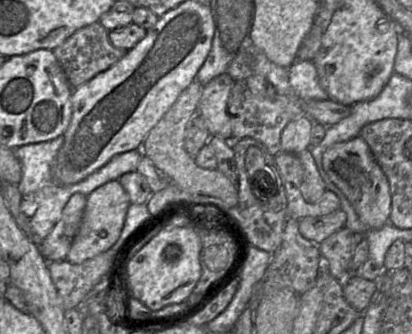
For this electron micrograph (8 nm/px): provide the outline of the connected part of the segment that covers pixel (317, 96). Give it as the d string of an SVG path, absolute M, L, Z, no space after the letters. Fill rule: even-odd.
M296 60L288 69L294 93L303 100L326 100L328 93L321 86L313 61Z

